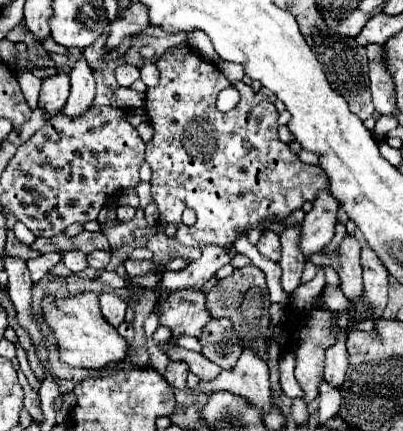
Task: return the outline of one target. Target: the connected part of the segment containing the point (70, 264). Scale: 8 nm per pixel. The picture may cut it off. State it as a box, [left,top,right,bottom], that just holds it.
[63,250,87,272]

